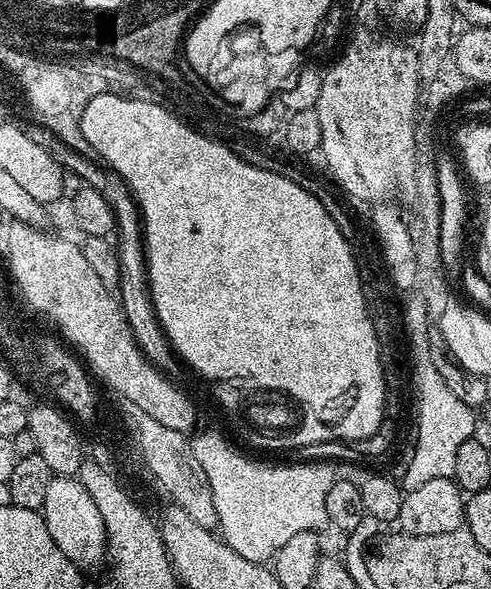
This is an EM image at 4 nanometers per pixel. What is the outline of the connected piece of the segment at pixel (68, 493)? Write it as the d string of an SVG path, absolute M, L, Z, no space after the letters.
M52 476L45 494L41 516L49 533L49 539L63 552L72 564L80 570L88 571L99 560L104 560L107 552L107 532L101 511L93 503L93 495L86 484L79 482L78 476Z

